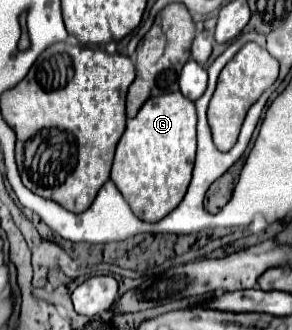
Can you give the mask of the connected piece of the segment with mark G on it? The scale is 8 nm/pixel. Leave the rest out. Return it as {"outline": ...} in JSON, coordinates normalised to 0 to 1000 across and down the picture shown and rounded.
{"outline":[[[616,276],[507,300],[459,361],[432,367],[432,397],[397,445],[384,548],[459,652],[486,670],[548,670],[630,603],[671,464],[671,330]]]}

